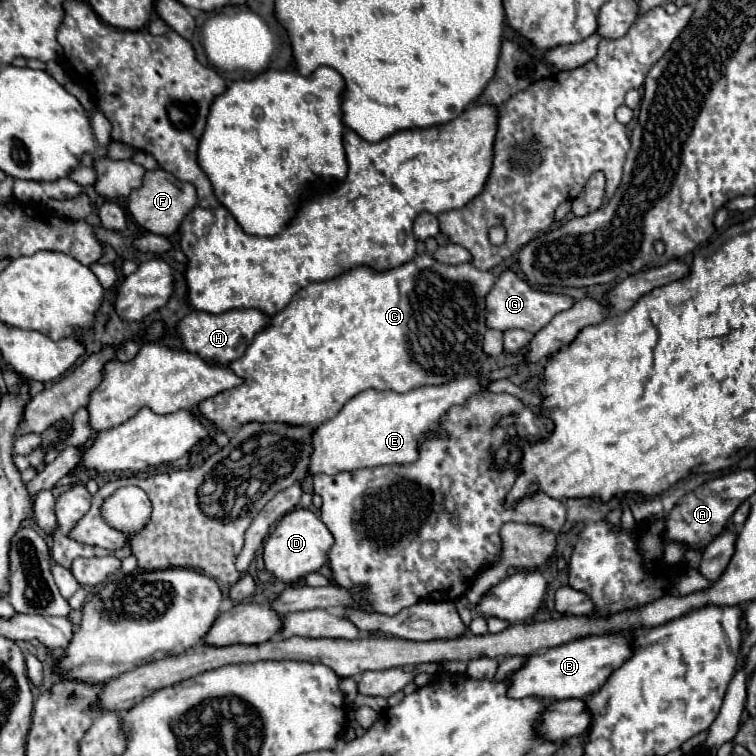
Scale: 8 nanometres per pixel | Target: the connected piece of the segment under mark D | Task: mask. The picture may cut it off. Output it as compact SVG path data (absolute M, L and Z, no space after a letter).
M297 508L281 518L281 522L275 526L275 530L265 540L263 548L263 562L265 568L281 582L293 584L305 574L319 572L323 564L327 562L329 548L333 546L333 536L325 528L325 524L307 508Z

